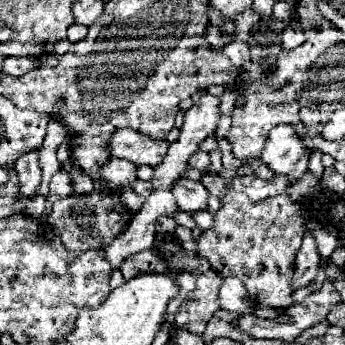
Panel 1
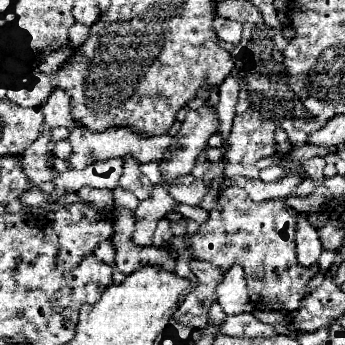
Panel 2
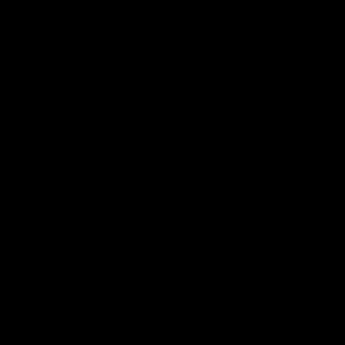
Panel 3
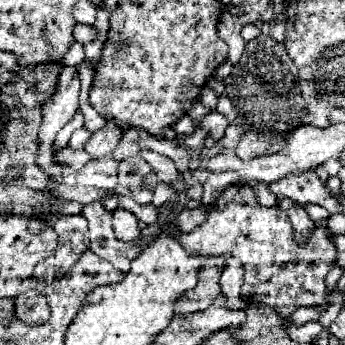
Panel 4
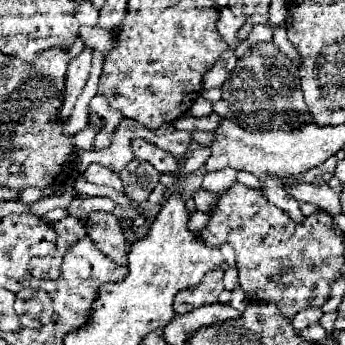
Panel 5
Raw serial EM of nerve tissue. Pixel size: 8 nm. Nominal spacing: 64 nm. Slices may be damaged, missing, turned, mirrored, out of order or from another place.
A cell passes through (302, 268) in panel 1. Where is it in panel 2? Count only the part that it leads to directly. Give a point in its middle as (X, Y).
(309, 245)

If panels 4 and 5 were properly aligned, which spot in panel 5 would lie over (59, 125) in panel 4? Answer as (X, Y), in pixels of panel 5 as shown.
(59, 125)

